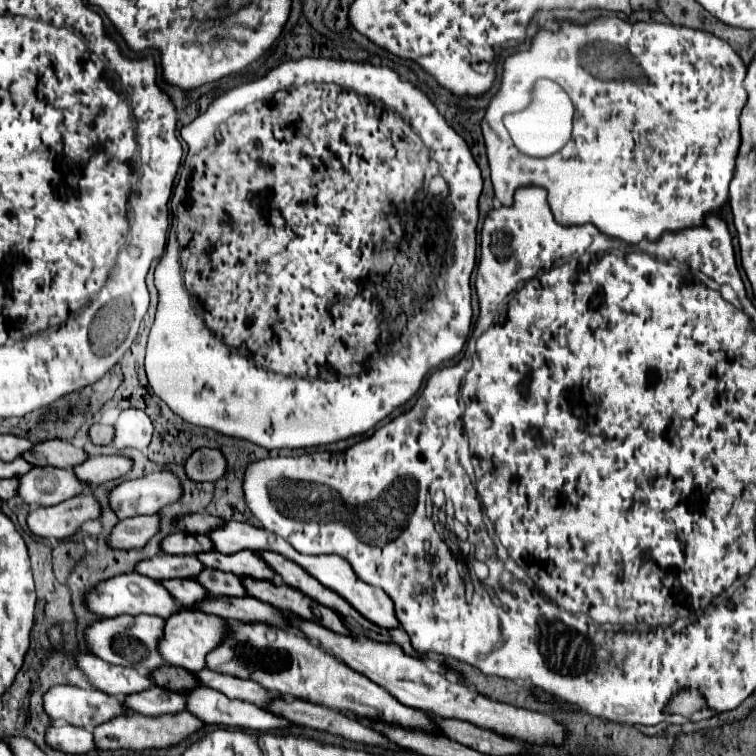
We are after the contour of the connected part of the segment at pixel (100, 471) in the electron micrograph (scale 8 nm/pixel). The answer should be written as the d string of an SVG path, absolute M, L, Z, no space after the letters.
M98 455L86 459L82 465L74 467L76 475L82 481L92 481L94 485L102 485L110 479L124 477L132 469L134 461L124 455Z

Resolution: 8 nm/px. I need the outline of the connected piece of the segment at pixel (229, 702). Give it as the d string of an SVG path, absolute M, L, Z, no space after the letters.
M198 687L188 695L188 711L200 717L208 725L228 725L228 727L244 727L254 731L274 731L288 729L294 723L286 717L274 715L268 709L252 705L250 701L228 699L224 693Z

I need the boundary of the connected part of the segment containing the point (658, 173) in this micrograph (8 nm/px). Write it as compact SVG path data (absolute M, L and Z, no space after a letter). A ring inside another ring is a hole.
M610 17L610 19L598 19L598 21L594 21L586 27L574 25L574 23L560 23L560 31L556 31L556 33L552 33L548 29L540 29L528 51L518 51L504 61L502 87L500 87L498 95L490 101L490 105L486 109L486 117L482 121L482 133L484 133L484 141L486 141L489 167L492 169L492 183L494 183L496 199L502 205L512 205L512 195L518 187L524 187L524 185L544 187L548 191L548 203L550 203L552 213L554 213L558 223L562 223L562 225L592 223L602 233L606 233L608 237L622 239L628 245L638 245L643 239L656 241L664 231L680 231L680 229L686 229L686 227L702 225L706 213L718 213L720 207L728 201L728 185L730 185L730 179L734 175L736 153L738 153L738 147L740 147L738 117L740 117L740 111L746 103L746 91L742 87L744 75L746 75L746 67L728 43L724 43L722 39L718 39L710 33L694 31L694 29L686 29L686 27L678 27L678 25L628 23L628 21L622 21L618 17ZM538 79L552 79L560 87L564 87L564 91L570 95L574 109L576 109L574 111L574 129L572 129L570 141L558 153L544 157L544 159L520 153L516 149L516 145L512 143L512 139L510 139L510 135L508 135L504 123L502 123L502 117L506 113L522 111L528 105L528 93L532 91L532 87Z

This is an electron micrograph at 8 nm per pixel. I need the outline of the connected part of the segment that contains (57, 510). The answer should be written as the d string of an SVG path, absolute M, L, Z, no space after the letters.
M78 495L52 507L38 507L28 515L28 527L38 537L66 539L72 537L84 521L102 515L100 503L94 495Z

